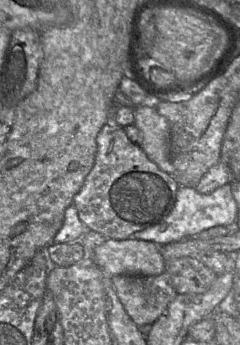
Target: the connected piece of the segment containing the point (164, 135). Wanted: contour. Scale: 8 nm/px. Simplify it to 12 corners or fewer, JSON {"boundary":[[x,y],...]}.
{"boundary":[[155,106],[134,108],[140,147],[173,175],[170,125]]}

